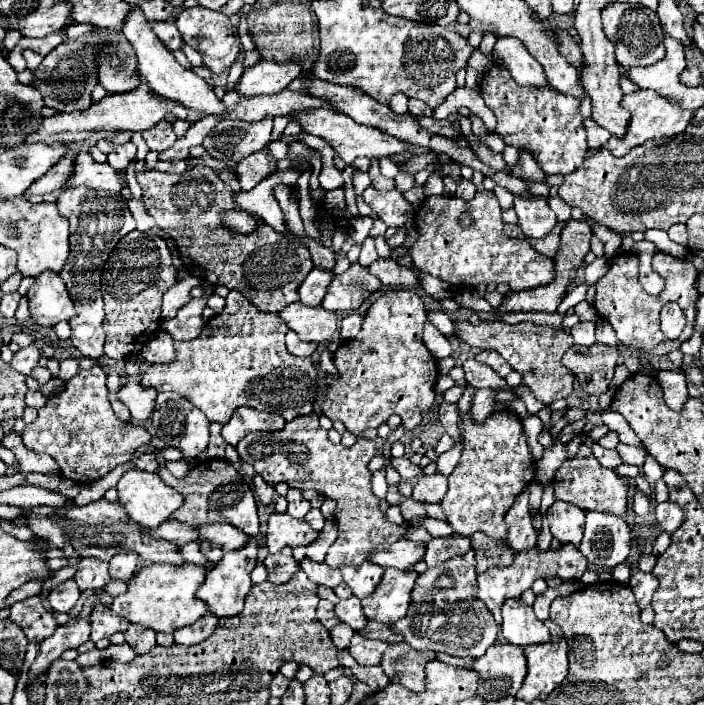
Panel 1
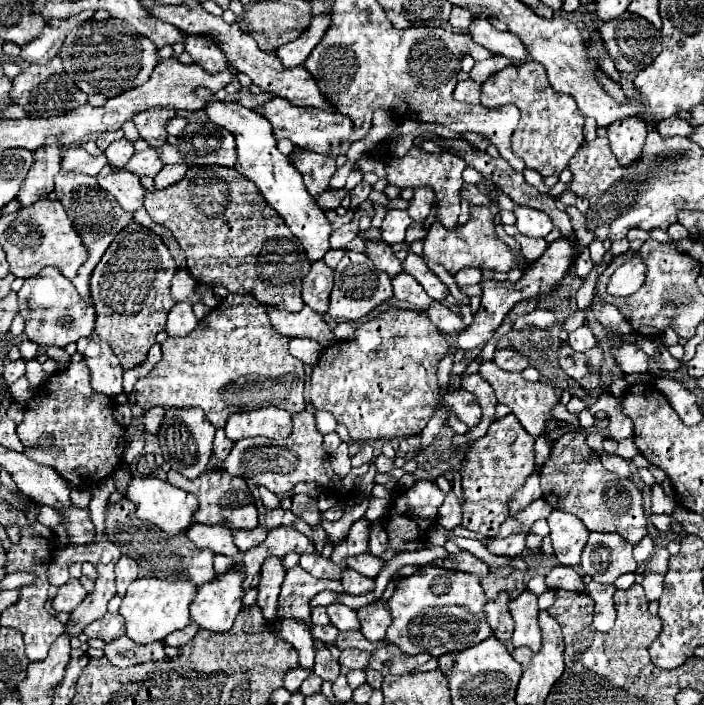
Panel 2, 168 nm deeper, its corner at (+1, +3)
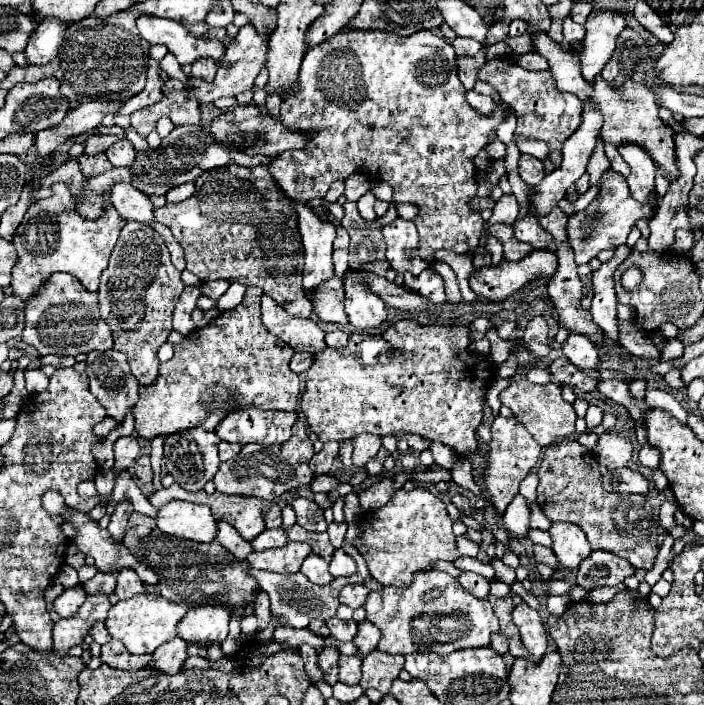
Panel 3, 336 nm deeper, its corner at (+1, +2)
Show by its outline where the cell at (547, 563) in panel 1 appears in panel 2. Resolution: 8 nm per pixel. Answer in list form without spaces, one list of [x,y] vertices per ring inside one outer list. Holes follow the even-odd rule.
[[[498,592],[498,596],[494,600],[488,600],[484,606],[486,612],[486,622],[490,624],[490,628],[494,630],[494,636],[498,640],[510,640],[510,632],[512,632],[512,616],[508,612],[508,592]]]

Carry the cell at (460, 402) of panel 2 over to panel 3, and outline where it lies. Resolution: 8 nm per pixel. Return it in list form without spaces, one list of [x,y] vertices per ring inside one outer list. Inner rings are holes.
[[[396,321],[384,333],[354,335],[344,349],[324,349],[322,353],[314,355],[314,363],[306,373],[306,391],[302,393],[302,399],[300,399],[300,411],[304,413],[308,427],[318,435],[318,439],[322,443],[352,439],[360,433],[372,433],[378,437],[384,437],[384,435],[398,435],[400,437],[406,433],[414,433],[414,435],[420,435],[428,441],[438,441],[438,443],[450,447],[458,457],[468,457],[470,453],[474,453],[478,449],[476,429],[484,417],[484,391],[488,387],[486,381],[492,373],[492,363],[486,357],[480,357],[480,355],[474,355],[472,351],[468,351],[470,343],[472,343],[470,329],[464,325],[456,325],[456,323],[454,325],[420,325],[418,321]]]

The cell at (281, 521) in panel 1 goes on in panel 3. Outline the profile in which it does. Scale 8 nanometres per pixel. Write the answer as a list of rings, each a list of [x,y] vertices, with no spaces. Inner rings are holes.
[[[288,541],[282,549],[268,549],[268,551],[252,551],[248,559],[250,567],[274,571],[274,573],[296,573],[302,561],[312,553],[308,543],[294,543]]]

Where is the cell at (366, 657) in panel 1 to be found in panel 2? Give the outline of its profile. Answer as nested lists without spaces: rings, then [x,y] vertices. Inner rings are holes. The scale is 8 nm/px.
[[[346,648],[340,654],[340,666],[342,670],[350,670],[350,668],[360,668],[364,670],[370,662],[370,652],[362,652],[362,650],[354,650],[354,648]]]

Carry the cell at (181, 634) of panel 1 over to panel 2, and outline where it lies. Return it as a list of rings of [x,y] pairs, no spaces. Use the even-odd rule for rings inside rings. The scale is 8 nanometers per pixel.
[[[192,622],[192,624],[188,624],[186,628],[180,628],[180,630],[170,632],[170,634],[166,636],[166,644],[174,646],[174,648],[186,646],[186,644],[190,644],[190,640],[198,634],[198,630],[200,630],[200,626],[198,626],[196,622]]]

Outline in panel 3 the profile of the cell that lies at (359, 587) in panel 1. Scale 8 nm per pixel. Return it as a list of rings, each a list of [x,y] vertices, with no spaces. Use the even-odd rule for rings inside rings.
[[[354,583],[354,585],[346,585],[346,587],[340,591],[338,599],[340,599],[340,603],[344,603],[344,605],[348,605],[348,607],[358,609],[358,607],[364,605],[368,593],[370,593],[370,591],[368,591],[364,585]]]

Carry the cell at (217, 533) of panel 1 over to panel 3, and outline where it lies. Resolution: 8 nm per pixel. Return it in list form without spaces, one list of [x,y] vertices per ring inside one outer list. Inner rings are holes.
[[[266,529],[252,541],[252,545],[256,551],[266,551],[272,547],[282,547],[282,545],[286,545],[286,541],[288,541],[288,537],[286,537],[284,529]]]

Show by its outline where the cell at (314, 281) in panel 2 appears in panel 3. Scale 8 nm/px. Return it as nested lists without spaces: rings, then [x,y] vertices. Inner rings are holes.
[[[334,277],[322,285],[318,291],[318,301],[312,301],[314,313],[324,323],[348,325],[348,315],[344,311],[344,283],[340,277]]]

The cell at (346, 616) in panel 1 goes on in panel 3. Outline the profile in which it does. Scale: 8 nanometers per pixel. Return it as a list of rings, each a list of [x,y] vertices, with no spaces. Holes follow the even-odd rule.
[[[332,617],[330,621],[326,621],[326,627],[330,629],[330,635],[340,641],[352,641],[358,631],[356,621],[340,621],[338,617]]]

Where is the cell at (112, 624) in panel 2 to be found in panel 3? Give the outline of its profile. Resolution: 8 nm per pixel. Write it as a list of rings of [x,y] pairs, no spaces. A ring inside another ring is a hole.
[[[100,621],[100,623],[94,623],[92,625],[92,629],[88,631],[88,635],[96,641],[96,643],[100,643],[100,645],[104,645],[104,643],[108,643],[112,637],[106,633],[106,625]]]

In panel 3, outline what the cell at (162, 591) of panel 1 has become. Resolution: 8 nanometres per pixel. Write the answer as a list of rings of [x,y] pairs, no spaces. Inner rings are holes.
[[[142,593],[138,597],[118,601],[116,605],[112,605],[106,619],[106,629],[114,639],[120,639],[126,645],[128,653],[132,655],[154,653],[160,645],[176,637],[176,625],[186,615],[186,611],[188,607],[170,603],[158,593]]]

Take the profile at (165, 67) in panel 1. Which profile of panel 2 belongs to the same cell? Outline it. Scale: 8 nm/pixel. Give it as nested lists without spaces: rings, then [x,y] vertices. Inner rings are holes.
[[[200,86],[194,90],[194,94],[202,100],[206,100],[206,106],[202,110],[210,118],[210,122],[226,128],[228,132],[232,132],[236,136],[236,150],[238,150],[236,168],[238,168],[238,172],[242,176],[246,176],[248,180],[252,180],[258,186],[258,190],[262,192],[262,196],[266,198],[266,202],[284,218],[284,222],[290,226],[292,234],[302,242],[306,256],[312,262],[320,260],[326,254],[326,250],[330,248],[330,244],[328,244],[330,232],[332,232],[330,222],[326,220],[324,210],[306,192],[306,186],[302,184],[302,174],[288,162],[288,158],[284,154],[278,152],[270,122],[262,114],[248,110],[236,102],[216,100],[216,96],[208,88]]]

